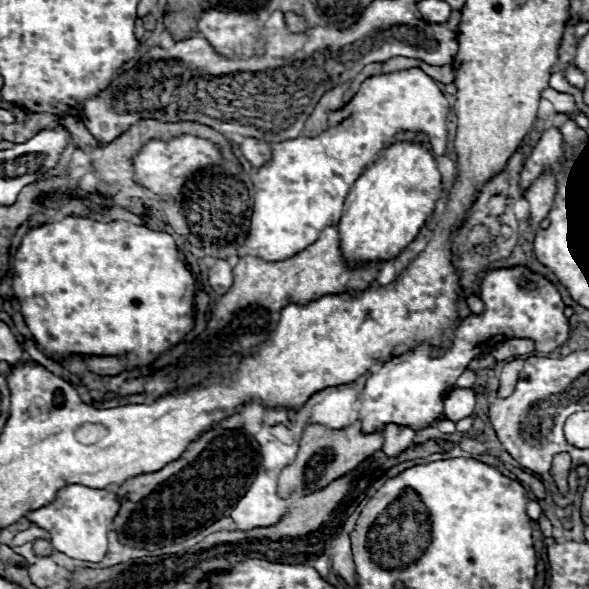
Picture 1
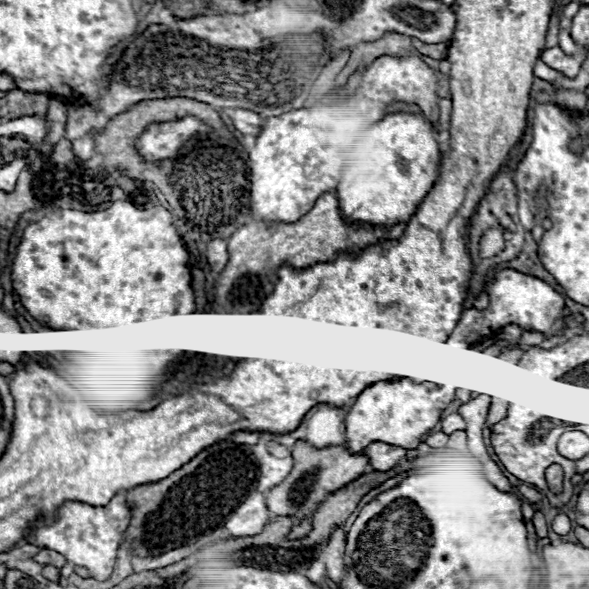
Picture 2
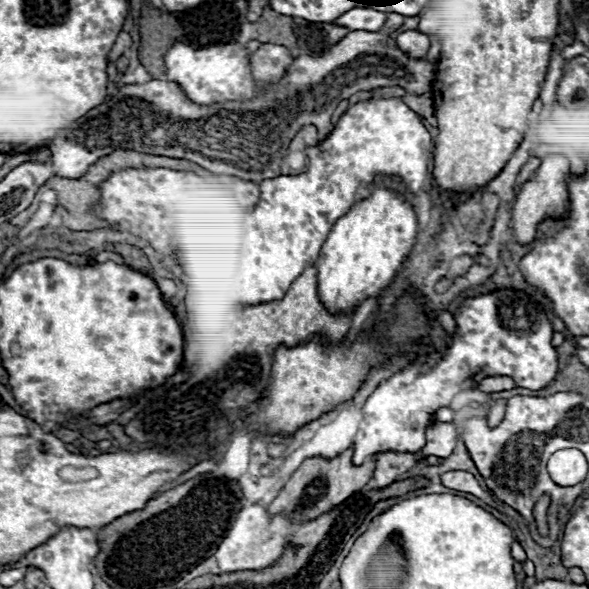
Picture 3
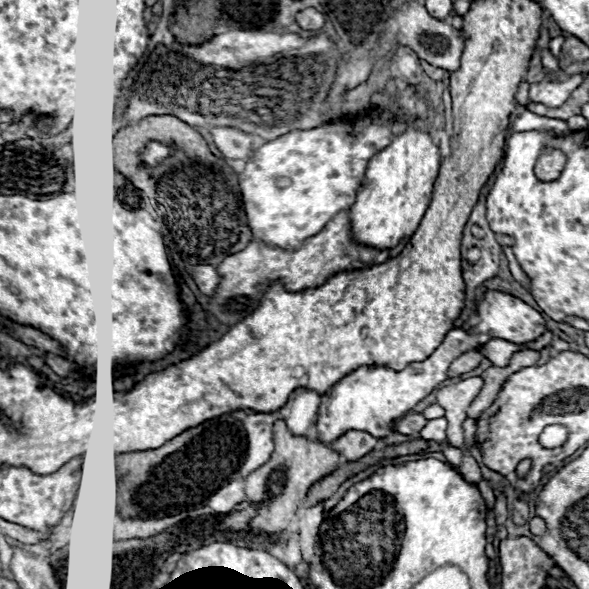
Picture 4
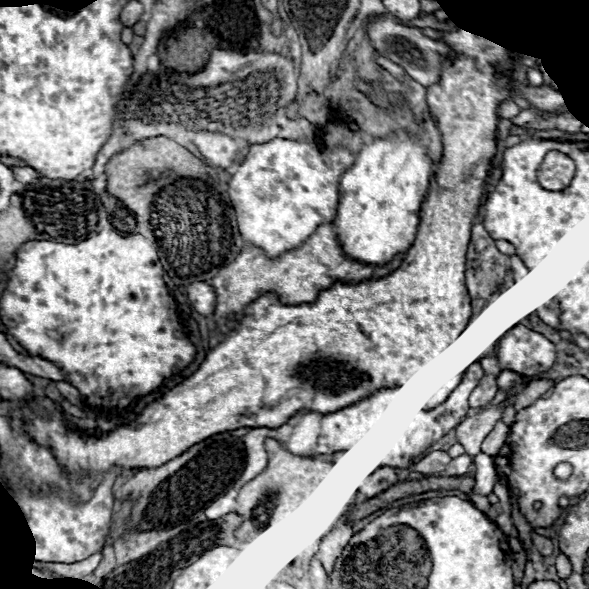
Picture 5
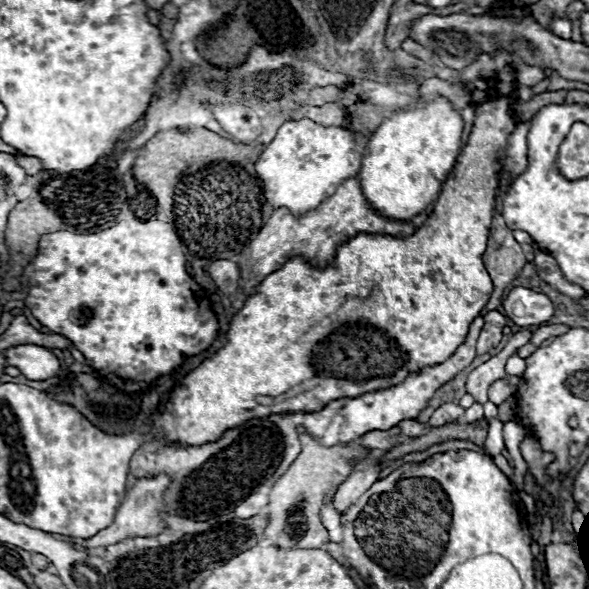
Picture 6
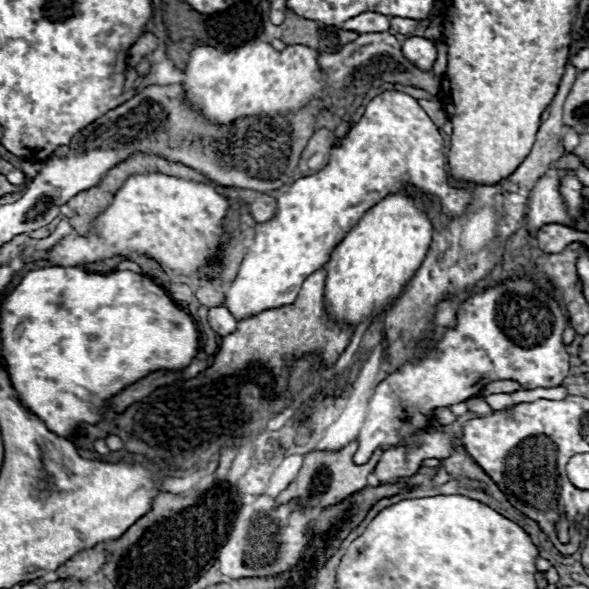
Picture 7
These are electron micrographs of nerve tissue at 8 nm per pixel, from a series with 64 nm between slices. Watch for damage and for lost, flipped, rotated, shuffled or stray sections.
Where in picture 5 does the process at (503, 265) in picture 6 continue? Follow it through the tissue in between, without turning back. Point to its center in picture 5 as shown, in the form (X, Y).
(481, 282)

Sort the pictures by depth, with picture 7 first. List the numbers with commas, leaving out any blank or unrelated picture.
7, 3, 1, 2, 4, 5, 6

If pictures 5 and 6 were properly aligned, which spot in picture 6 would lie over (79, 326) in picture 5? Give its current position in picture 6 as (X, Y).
(99, 306)

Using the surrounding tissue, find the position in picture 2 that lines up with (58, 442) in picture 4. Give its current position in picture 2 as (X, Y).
(102, 465)

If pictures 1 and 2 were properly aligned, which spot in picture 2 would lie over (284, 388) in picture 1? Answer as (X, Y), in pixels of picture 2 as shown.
(277, 406)

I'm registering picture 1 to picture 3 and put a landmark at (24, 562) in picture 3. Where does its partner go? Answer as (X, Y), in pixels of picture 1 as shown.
(34, 524)

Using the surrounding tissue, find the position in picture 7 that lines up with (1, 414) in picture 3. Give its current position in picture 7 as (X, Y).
(5, 407)

